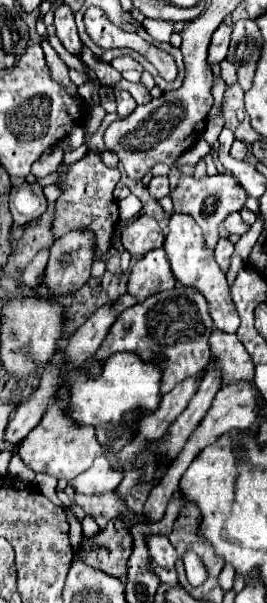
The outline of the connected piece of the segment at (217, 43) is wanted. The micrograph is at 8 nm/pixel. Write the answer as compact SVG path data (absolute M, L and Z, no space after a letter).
M220 24L218 30L212 36L210 48L208 48L208 64L218 64L226 58L228 54L228 44L230 44L230 34L232 34L232 26Z

